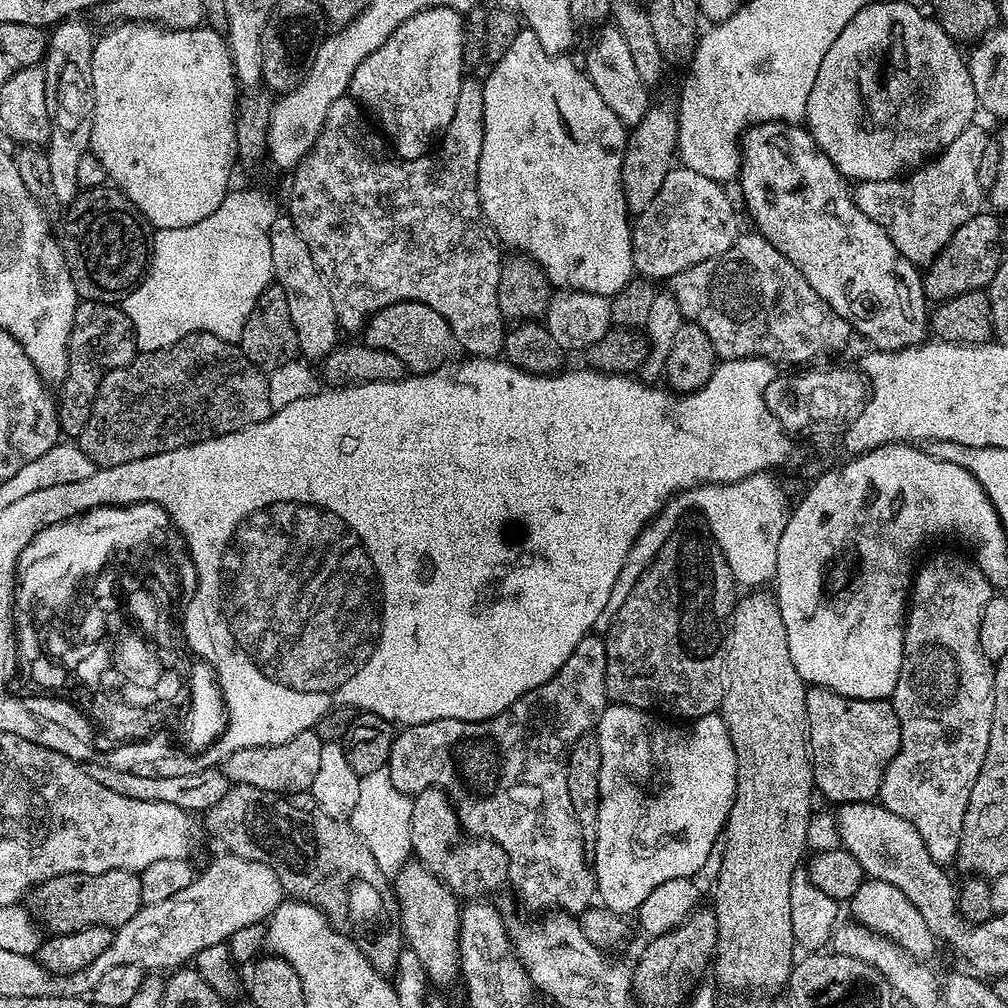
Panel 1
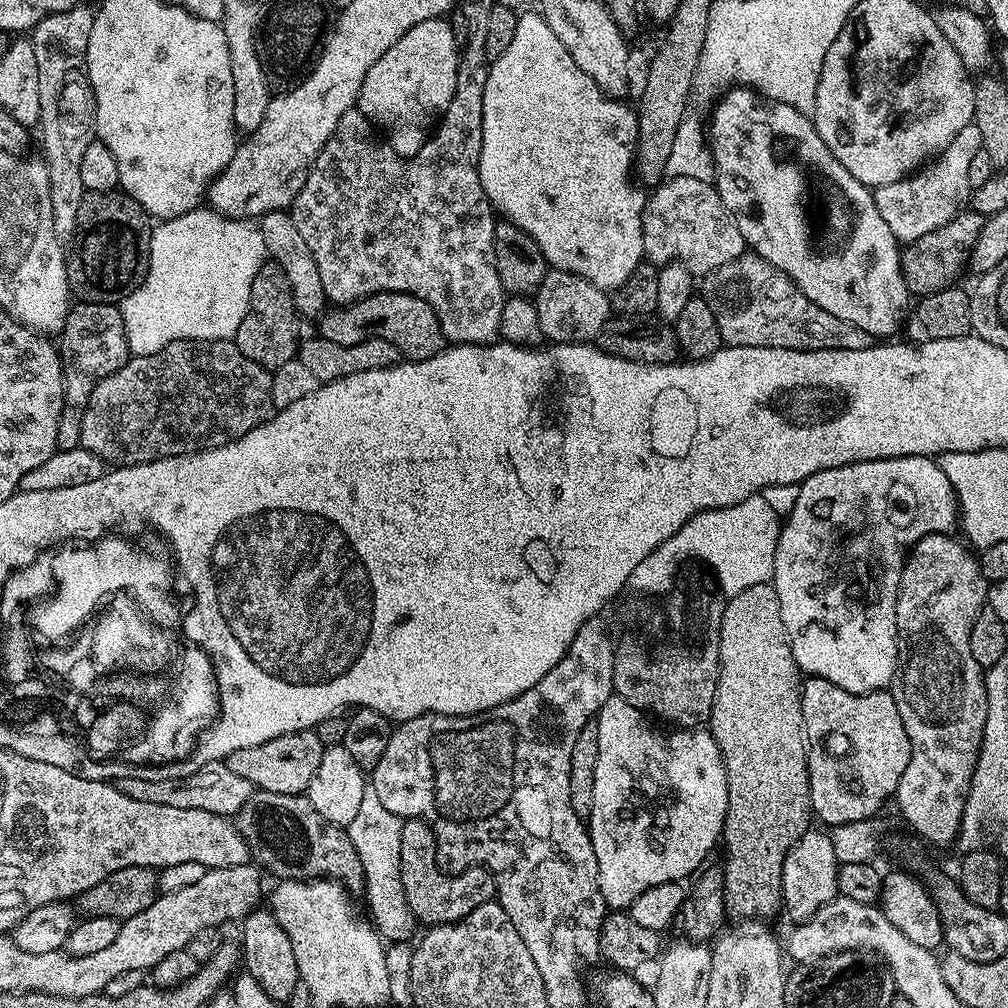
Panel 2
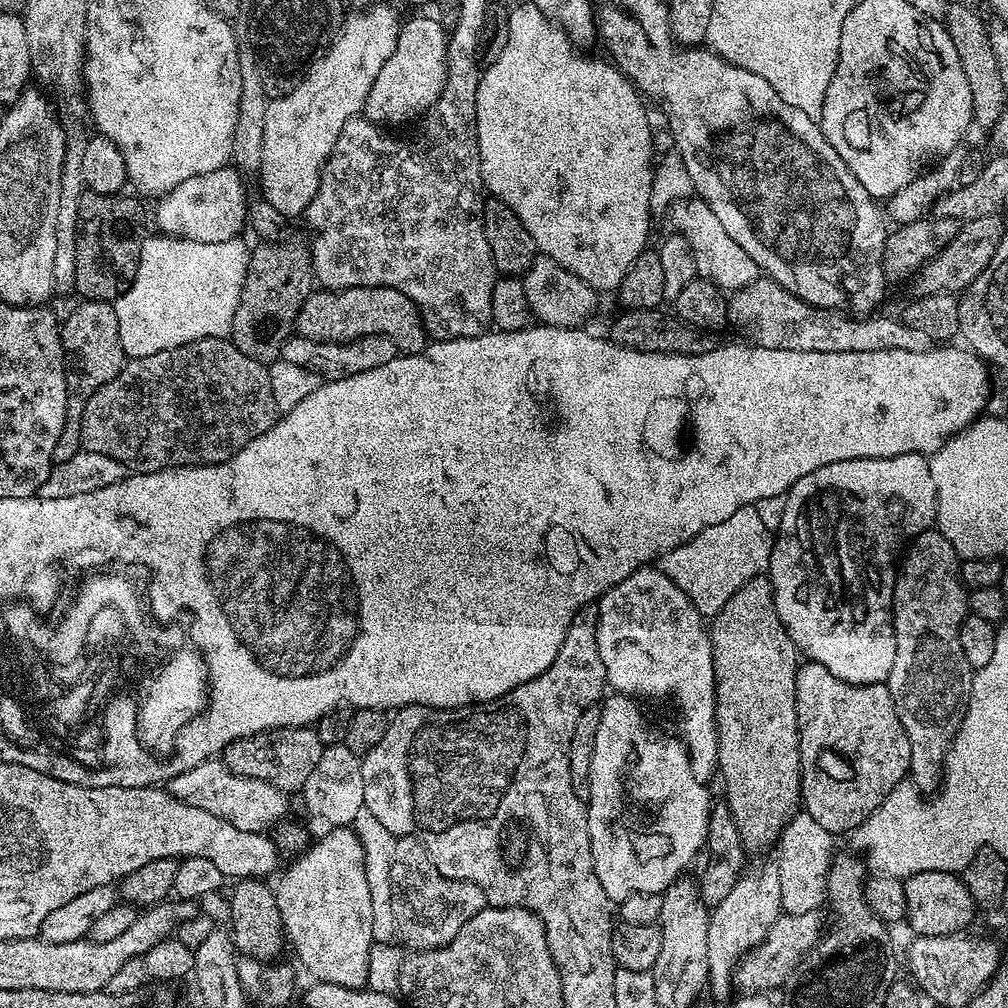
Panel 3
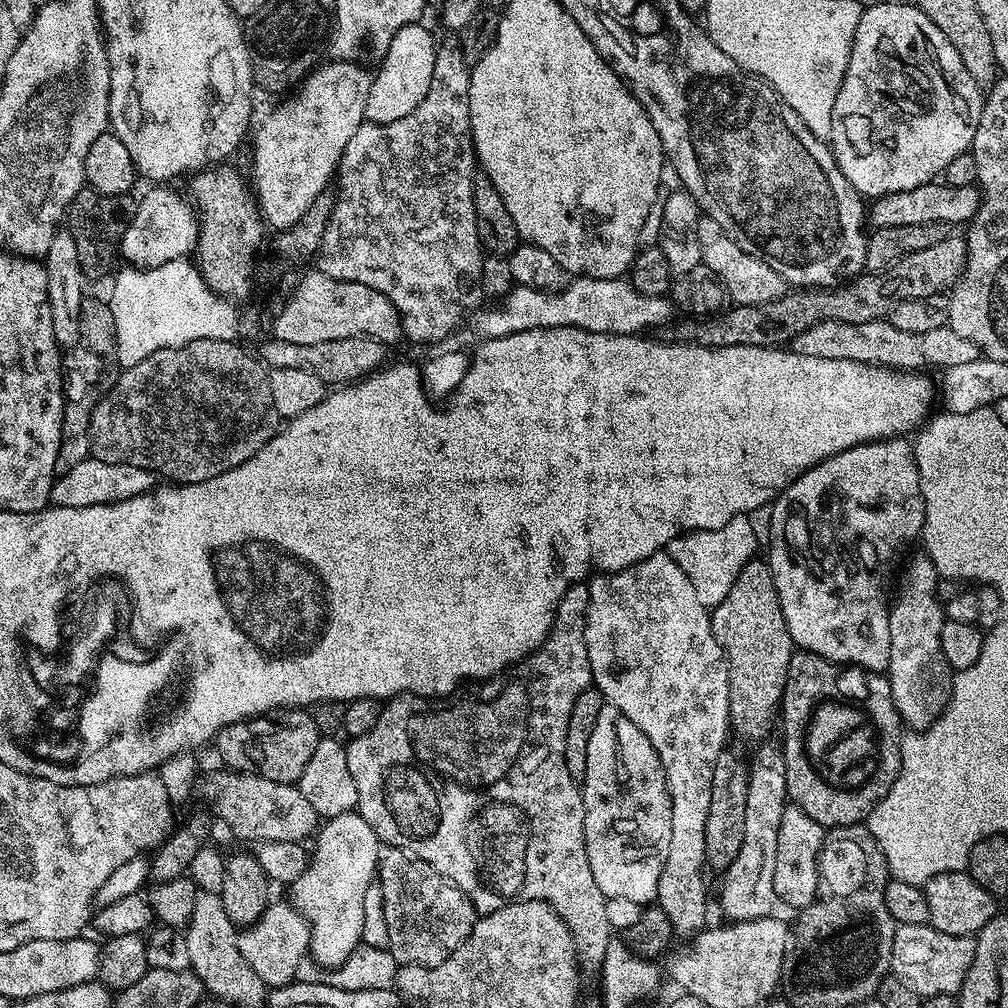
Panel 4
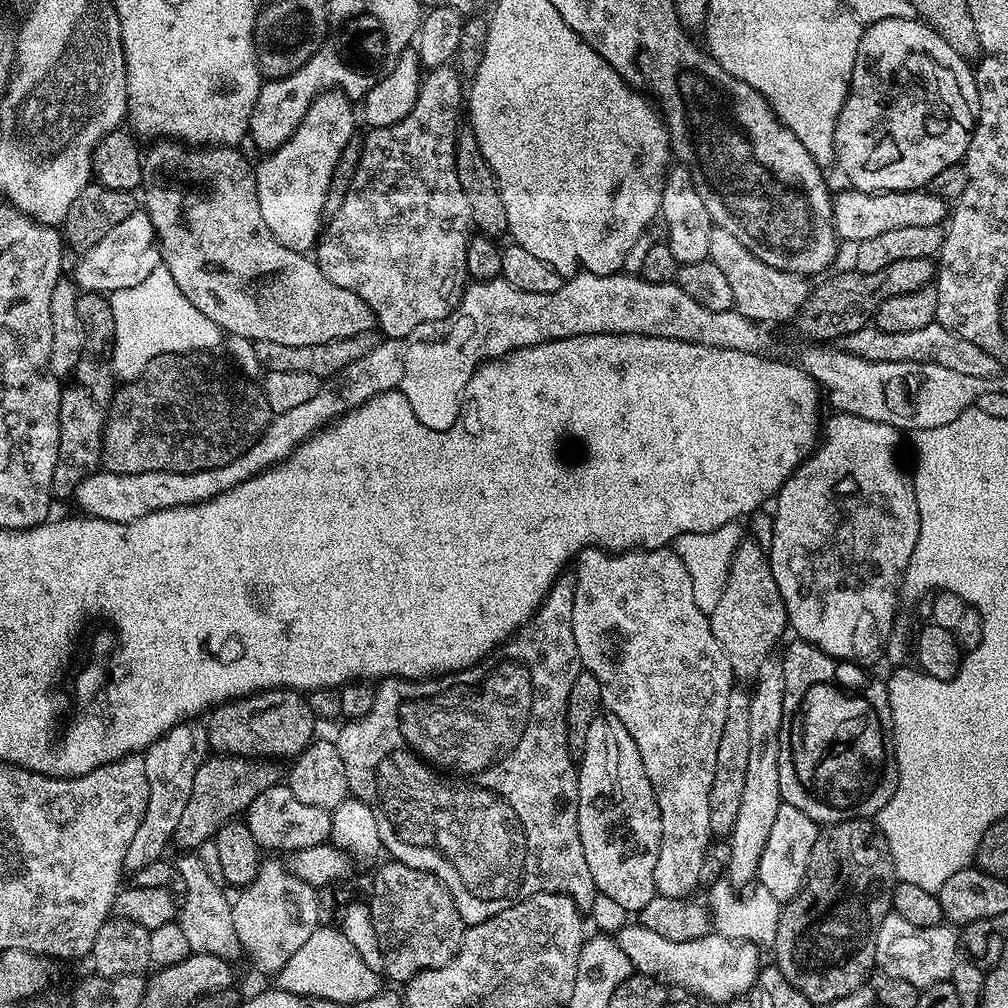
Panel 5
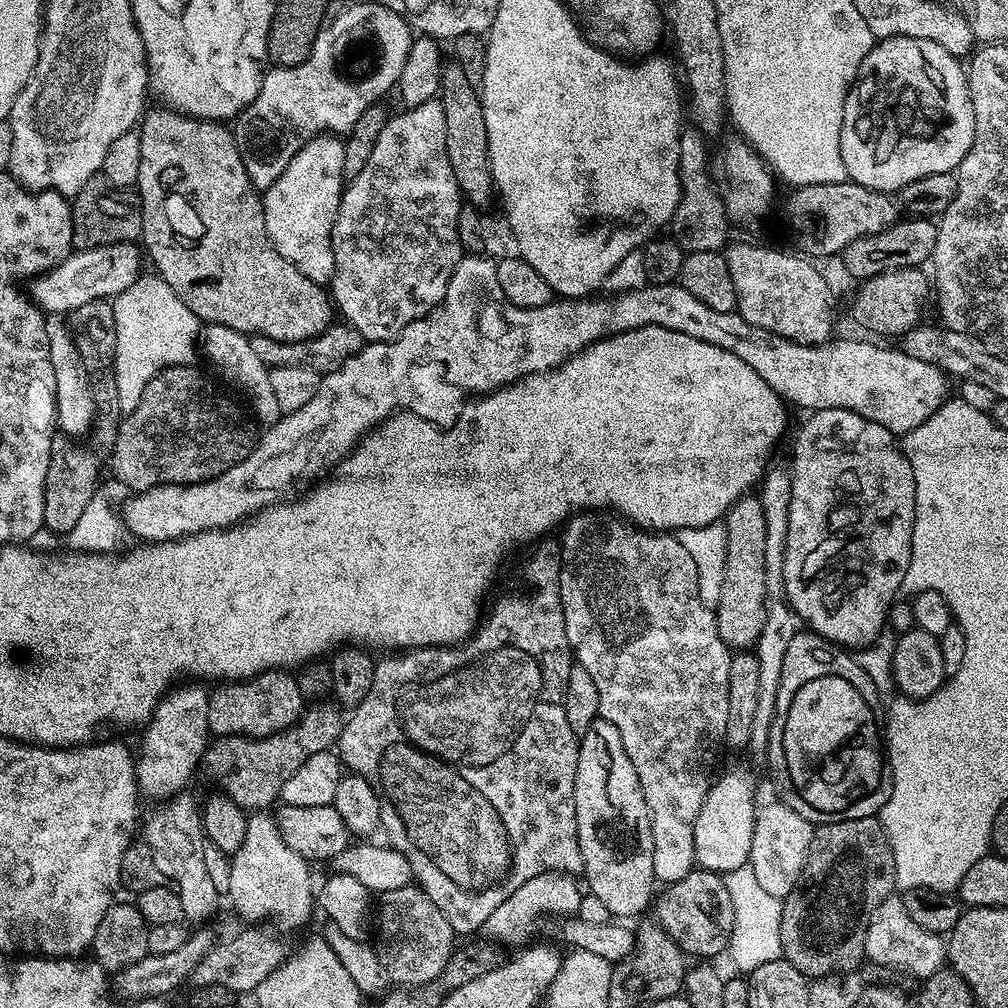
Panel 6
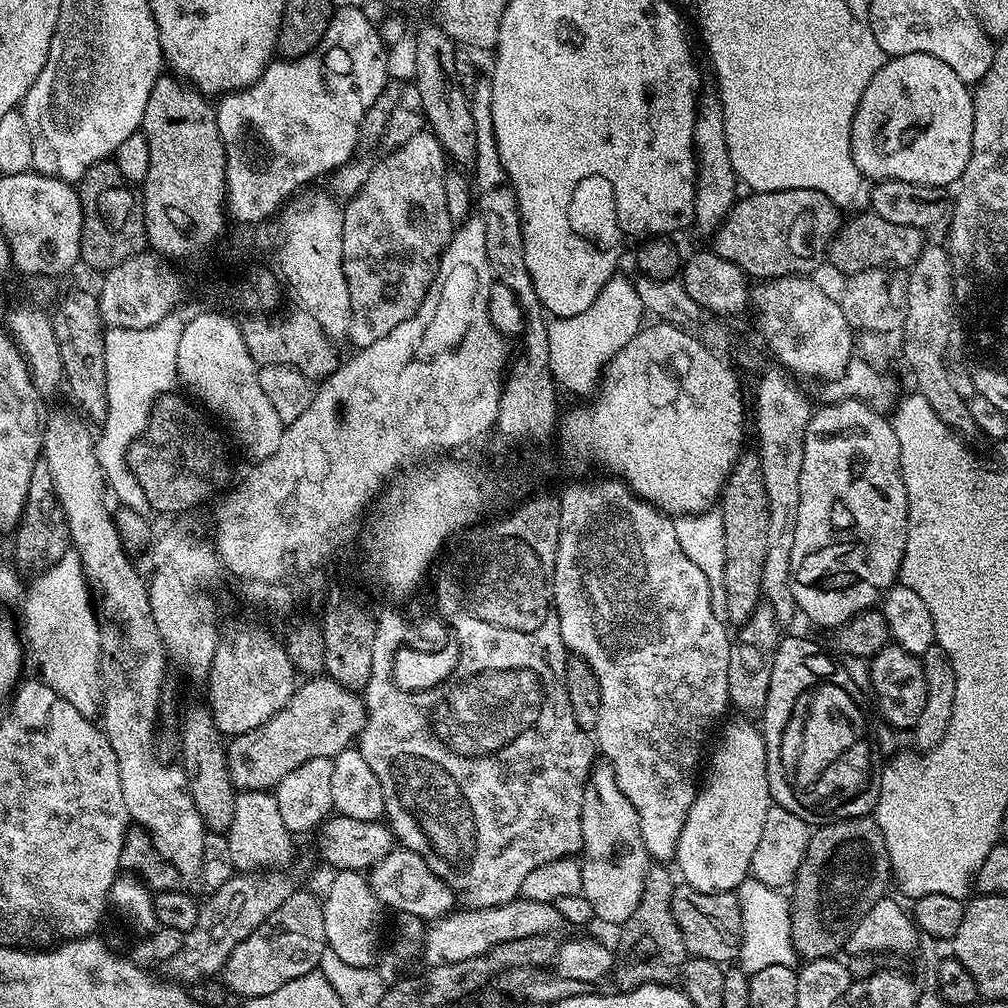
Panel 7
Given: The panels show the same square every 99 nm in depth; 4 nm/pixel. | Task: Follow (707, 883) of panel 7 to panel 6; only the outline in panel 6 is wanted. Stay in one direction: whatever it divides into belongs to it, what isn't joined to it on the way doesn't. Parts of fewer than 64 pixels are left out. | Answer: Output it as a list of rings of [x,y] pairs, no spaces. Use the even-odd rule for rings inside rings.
[[[728,768],[715,777],[694,822],[694,854],[703,871],[723,874],[748,863],[757,807],[756,780],[746,769]]]

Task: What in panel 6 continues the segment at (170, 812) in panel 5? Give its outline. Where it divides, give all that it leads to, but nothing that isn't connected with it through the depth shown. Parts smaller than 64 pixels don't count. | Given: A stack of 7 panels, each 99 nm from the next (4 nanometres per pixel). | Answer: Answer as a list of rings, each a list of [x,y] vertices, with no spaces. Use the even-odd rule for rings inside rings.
[[[184,682],[181,688],[173,687],[156,705],[156,714],[143,729],[144,741],[135,757],[138,788],[155,802],[164,802],[181,795],[192,780],[196,767],[201,767],[204,751],[210,743],[208,731],[207,687],[196,682]]]

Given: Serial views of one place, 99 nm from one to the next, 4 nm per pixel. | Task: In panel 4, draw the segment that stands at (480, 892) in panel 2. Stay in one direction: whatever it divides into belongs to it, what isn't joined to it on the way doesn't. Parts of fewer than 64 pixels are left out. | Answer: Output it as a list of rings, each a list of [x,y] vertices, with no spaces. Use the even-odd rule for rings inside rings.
[[[400,848],[383,849],[377,865],[378,893],[383,898],[383,912],[388,929],[387,950],[399,965],[422,965],[433,968],[441,965],[469,936],[476,925],[478,909],[473,906],[469,896],[454,887],[434,870],[428,862],[411,855]]]

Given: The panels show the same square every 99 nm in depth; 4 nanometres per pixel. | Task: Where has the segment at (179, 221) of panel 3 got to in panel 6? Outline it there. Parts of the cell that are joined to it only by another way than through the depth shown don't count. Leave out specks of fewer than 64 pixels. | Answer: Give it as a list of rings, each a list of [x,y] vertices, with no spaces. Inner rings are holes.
[[[128,243],[103,244],[97,248],[82,248],[73,251],[72,255],[67,256],[58,266],[54,266],[49,272],[43,272],[31,281],[32,292],[30,291],[30,299],[32,303],[39,304],[45,314],[52,314],[52,312],[70,314],[74,310],[78,310],[78,306],[86,306],[86,302],[108,300],[118,294],[122,294],[138,279],[142,272],[140,270],[140,256],[142,260],[141,249],[137,245],[136,249],[134,245]]]

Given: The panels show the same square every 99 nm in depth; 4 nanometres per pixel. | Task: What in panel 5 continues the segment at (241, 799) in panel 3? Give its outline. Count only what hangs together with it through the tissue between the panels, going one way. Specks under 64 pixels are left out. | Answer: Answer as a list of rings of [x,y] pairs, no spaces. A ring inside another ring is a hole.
[[[281,782],[262,790],[254,802],[250,802],[246,811],[246,823],[250,834],[259,842],[261,849],[272,854],[287,854],[294,850],[306,850],[306,846],[318,846],[329,843],[332,834],[332,814],[327,808],[309,806],[307,802],[298,802],[288,788]]]

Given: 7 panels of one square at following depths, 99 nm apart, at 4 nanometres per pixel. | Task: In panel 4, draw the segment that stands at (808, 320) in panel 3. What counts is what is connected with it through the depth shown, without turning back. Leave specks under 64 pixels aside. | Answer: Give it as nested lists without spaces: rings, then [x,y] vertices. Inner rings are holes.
[[[889,320],[874,322],[818,322],[810,330],[802,330],[790,345],[791,351],[810,354],[810,358],[838,358],[863,364],[879,364],[881,368],[893,370],[928,370],[924,368],[953,368],[965,362],[981,359],[982,353],[974,342],[954,334],[950,327],[926,330],[926,334],[910,334],[910,330],[898,330]]]

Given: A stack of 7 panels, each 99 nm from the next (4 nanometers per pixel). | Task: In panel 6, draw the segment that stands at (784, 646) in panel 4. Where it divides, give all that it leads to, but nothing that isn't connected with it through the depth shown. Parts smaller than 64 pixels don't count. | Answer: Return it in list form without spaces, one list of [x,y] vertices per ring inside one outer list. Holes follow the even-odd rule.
[[[759,495],[743,496],[724,517],[726,530],[726,574],[722,574],[722,594],[715,606],[716,625],[722,642],[732,650],[748,650],[755,645],[762,634],[762,624],[766,622],[768,595],[766,594],[766,514],[762,514]]]

